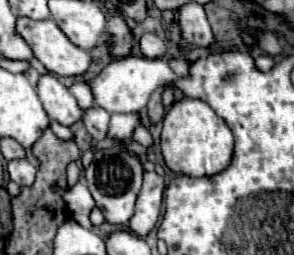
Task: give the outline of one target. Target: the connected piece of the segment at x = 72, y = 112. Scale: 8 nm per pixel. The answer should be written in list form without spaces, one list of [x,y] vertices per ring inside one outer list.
[[[50,74],[40,76],[38,96],[46,114],[52,120],[58,120],[62,126],[72,126],[80,120],[80,106],[76,104],[76,98],[64,84],[58,82],[58,78]]]

